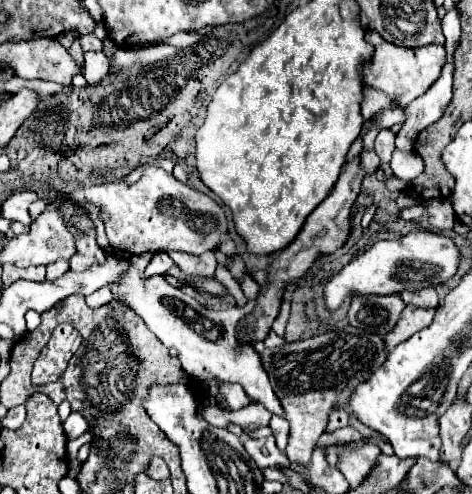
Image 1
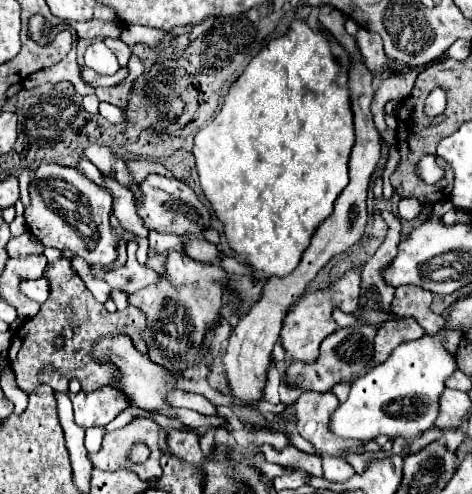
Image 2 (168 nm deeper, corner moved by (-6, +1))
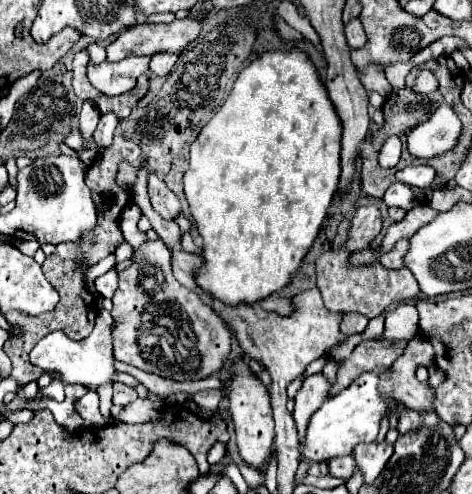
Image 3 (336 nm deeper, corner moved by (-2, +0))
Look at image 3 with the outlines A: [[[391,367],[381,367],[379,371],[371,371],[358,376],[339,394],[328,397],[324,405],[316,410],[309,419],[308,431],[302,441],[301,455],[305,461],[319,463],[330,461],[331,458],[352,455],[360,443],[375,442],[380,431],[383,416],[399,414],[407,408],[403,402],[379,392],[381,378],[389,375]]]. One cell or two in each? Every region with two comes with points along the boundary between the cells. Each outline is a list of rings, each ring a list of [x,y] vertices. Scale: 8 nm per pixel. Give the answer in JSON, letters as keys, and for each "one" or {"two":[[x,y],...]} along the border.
{"A":"one"}

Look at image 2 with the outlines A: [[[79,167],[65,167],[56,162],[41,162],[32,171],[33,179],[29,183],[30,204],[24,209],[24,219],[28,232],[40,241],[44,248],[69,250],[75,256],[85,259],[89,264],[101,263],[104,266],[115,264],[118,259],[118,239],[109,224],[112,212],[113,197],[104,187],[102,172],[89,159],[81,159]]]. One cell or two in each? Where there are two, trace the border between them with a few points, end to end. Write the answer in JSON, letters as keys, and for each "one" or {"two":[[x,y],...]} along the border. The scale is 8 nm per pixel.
{"A":{"two":[[77,168],[91,179],[105,189]]}}

